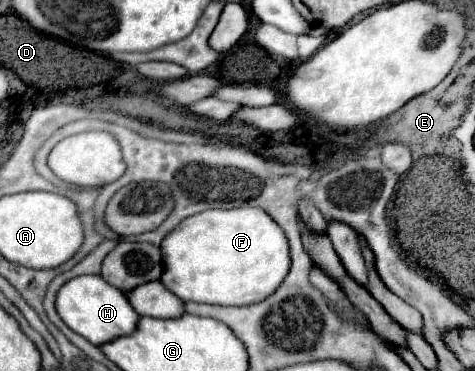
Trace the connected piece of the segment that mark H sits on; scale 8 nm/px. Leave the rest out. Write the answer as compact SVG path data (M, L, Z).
M79 275L67 281L57 293L55 309L61 321L69 325L69 329L75 329L75 333L87 337L87 341L93 345L103 345L121 335L129 335L139 321L139 315L129 305L127 295L111 287L99 275Z

